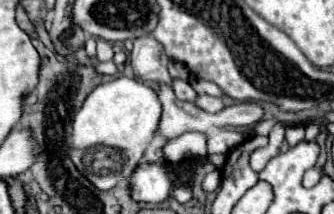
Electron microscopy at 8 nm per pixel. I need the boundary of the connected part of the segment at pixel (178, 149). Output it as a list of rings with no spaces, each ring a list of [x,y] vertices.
[[[186,132],[164,146],[164,158],[172,164],[178,164],[186,158],[204,158],[206,154],[208,154],[206,134],[200,132]]]

